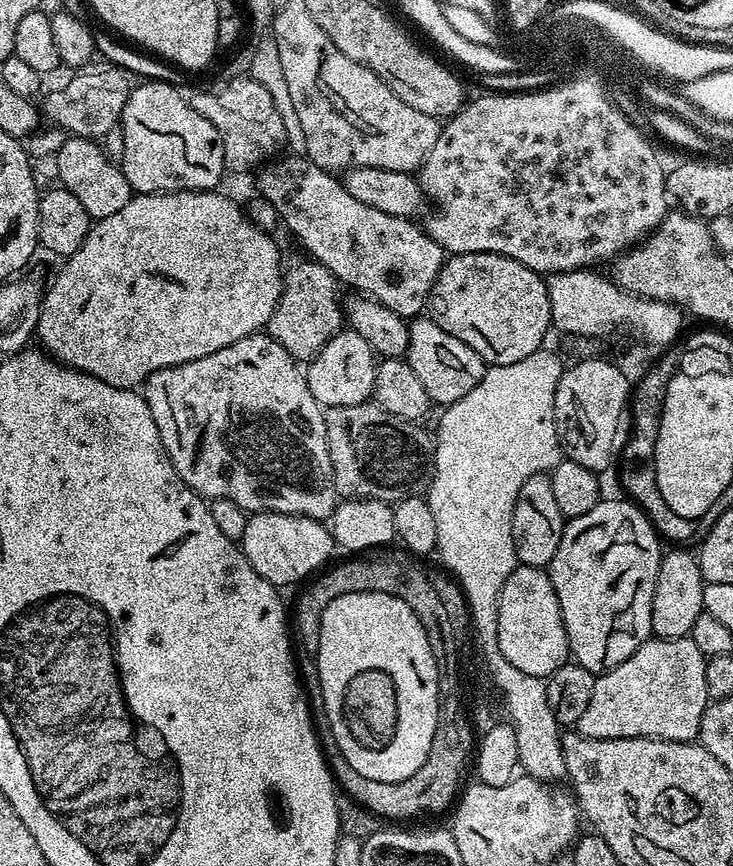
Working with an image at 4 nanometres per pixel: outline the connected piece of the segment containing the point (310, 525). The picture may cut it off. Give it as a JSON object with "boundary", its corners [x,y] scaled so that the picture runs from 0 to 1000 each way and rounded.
{"boundary":[[[383,591],[340,595],[330,632],[341,654],[347,654],[363,672],[378,677],[419,671],[427,663],[435,662],[454,645],[453,637],[460,636],[458,624],[446,604],[424,600],[422,596],[397,596]]]}

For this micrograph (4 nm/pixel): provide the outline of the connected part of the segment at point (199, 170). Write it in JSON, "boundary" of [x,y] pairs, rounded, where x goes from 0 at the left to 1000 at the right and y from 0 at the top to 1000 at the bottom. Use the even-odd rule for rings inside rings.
{"boundary":[[[191,95],[177,109],[165,129],[161,147],[169,156],[169,182],[166,193],[172,210],[177,210],[181,223],[198,222],[281,222],[295,212],[308,195],[304,189],[303,159],[297,150],[265,125],[235,97],[198,97]]]}

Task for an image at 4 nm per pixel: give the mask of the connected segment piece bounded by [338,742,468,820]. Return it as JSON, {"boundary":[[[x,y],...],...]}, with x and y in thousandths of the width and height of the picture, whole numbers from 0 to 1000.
{"boundary":[[[595,857],[595,864],[587,861],[587,870],[574,888],[548,903],[517,903],[495,898],[494,894],[484,891],[482,896],[464,901],[461,908],[471,918],[521,947],[554,947],[576,940],[595,940],[611,931],[614,933],[623,923],[636,871],[638,863],[630,857]]]}

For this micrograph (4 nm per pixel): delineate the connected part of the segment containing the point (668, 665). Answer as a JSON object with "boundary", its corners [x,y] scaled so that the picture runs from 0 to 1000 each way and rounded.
{"boundary":[[[939,736],[887,737],[854,764],[843,764],[829,776],[820,776],[810,788],[810,801],[789,829],[784,839],[791,849],[804,850],[806,855],[831,855],[832,852],[870,852],[892,850],[902,855],[920,857],[944,857],[954,851],[958,824],[966,818],[969,805],[963,797],[963,769],[966,763],[947,746]]]}

